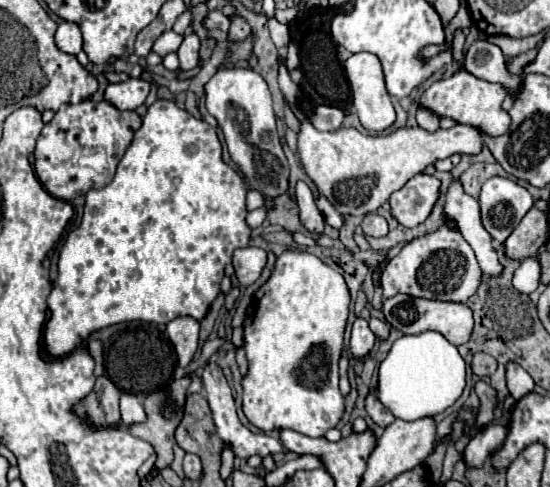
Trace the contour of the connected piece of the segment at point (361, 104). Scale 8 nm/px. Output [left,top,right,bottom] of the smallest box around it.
[344,52,396,132]

